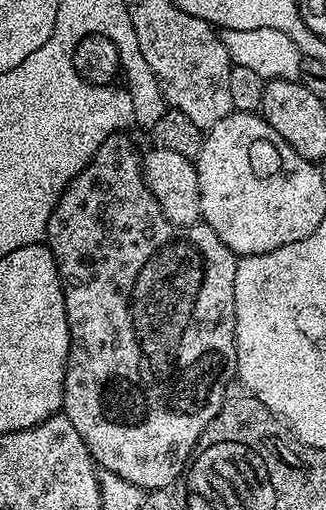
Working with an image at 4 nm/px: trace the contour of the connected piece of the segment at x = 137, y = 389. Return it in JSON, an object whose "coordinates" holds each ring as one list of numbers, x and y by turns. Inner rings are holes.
{"coordinates":[[125,132,107,136,103,144,95,152,95,156,85,165,83,172,75,176,61,197,57,199,51,212,51,220,47,224,45,238,49,251,57,265,61,277,61,287,67,308,67,328,69,329,69,355,65,365,65,396,63,412,75,424,75,432,83,436,83,444,91,452,93,461,102,471,123,476,140,490,152,492,172,487,172,482,182,477,189,458,193,455,195,444,205,425,219,412,222,402,227,397,225,389,229,381,234,381,237,372,237,333,235,332,235,272,239,261,210,226,176,226,159,208,155,196,145,183,145,175,141,172,142,155,137,154,133,142]]}

